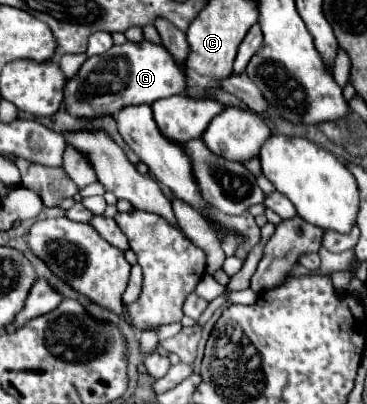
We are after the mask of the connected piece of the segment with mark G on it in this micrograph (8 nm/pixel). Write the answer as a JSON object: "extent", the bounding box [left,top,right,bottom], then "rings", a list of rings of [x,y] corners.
{"extent":[65,41,185,117],"rings":[[[127,41],[125,45],[113,45],[107,53],[95,55],[83,63],[79,73],[67,81],[65,85],[65,107],[71,115],[75,117],[99,117],[99,115],[113,115],[125,105],[151,105],[157,99],[163,97],[173,97],[175,93],[185,91],[185,75],[177,67],[177,61],[163,49],[163,45],[151,43],[151,41],[141,41],[141,43],[131,43]]]}

